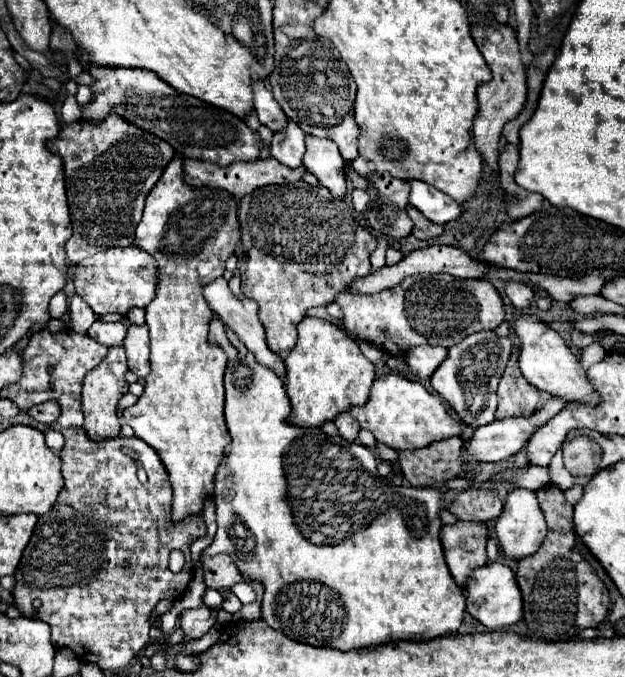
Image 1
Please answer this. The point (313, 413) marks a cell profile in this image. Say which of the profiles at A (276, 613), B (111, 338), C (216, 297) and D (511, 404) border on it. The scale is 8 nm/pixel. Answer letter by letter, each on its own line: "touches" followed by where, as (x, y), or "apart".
A: touches (291, 411)
B: apart
C: touches (284, 367)
D: apart

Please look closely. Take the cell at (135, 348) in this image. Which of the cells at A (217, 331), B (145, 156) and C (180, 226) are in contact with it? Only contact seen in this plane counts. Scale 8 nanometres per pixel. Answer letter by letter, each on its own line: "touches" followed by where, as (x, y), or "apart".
A: apart
B: apart
C: touches (149, 351)

